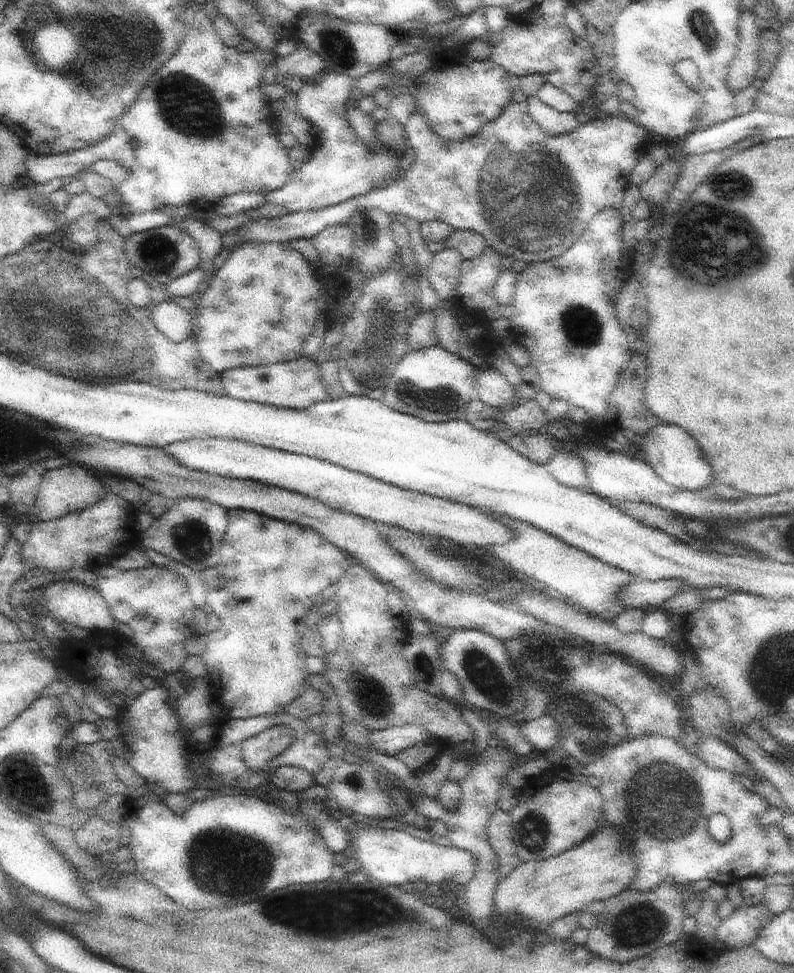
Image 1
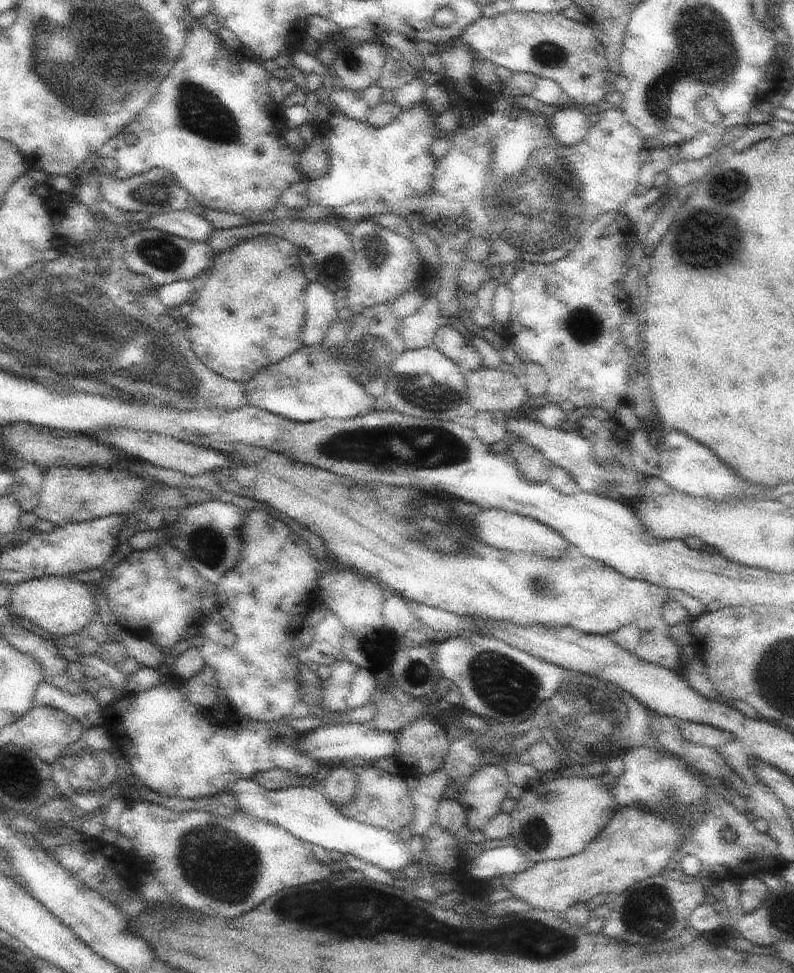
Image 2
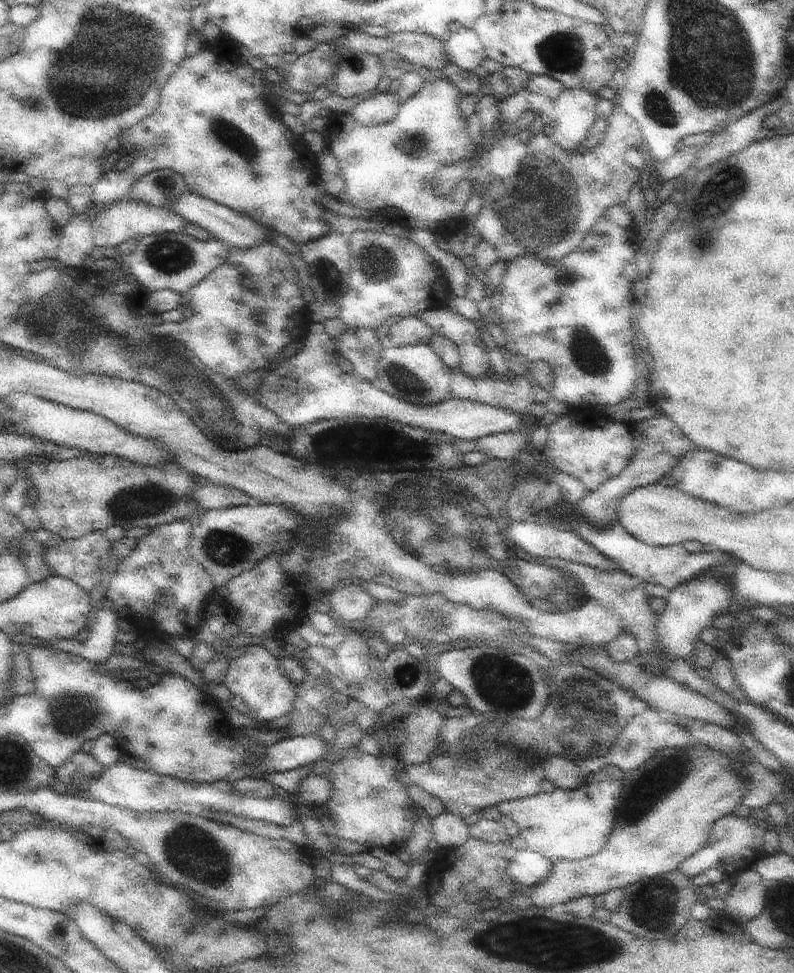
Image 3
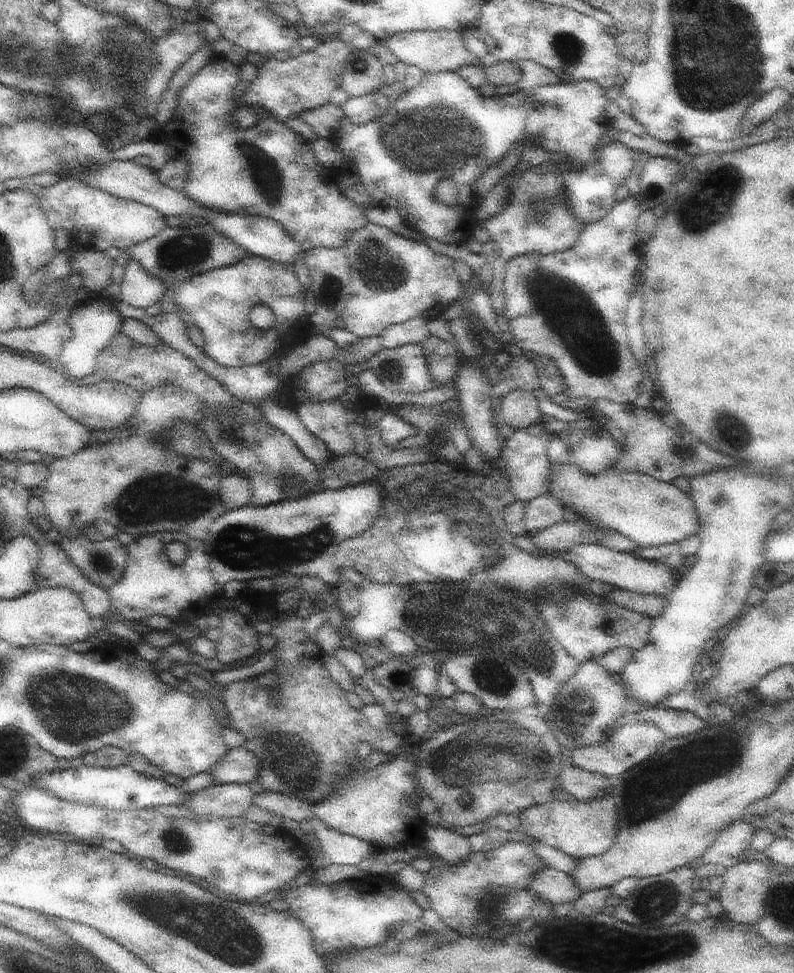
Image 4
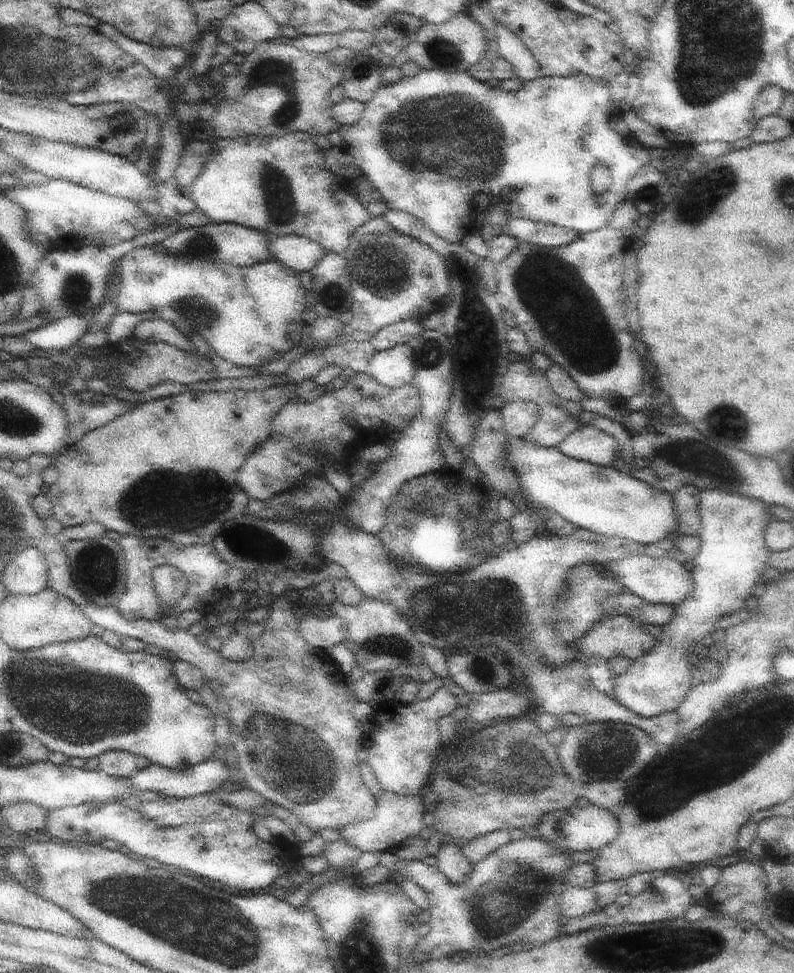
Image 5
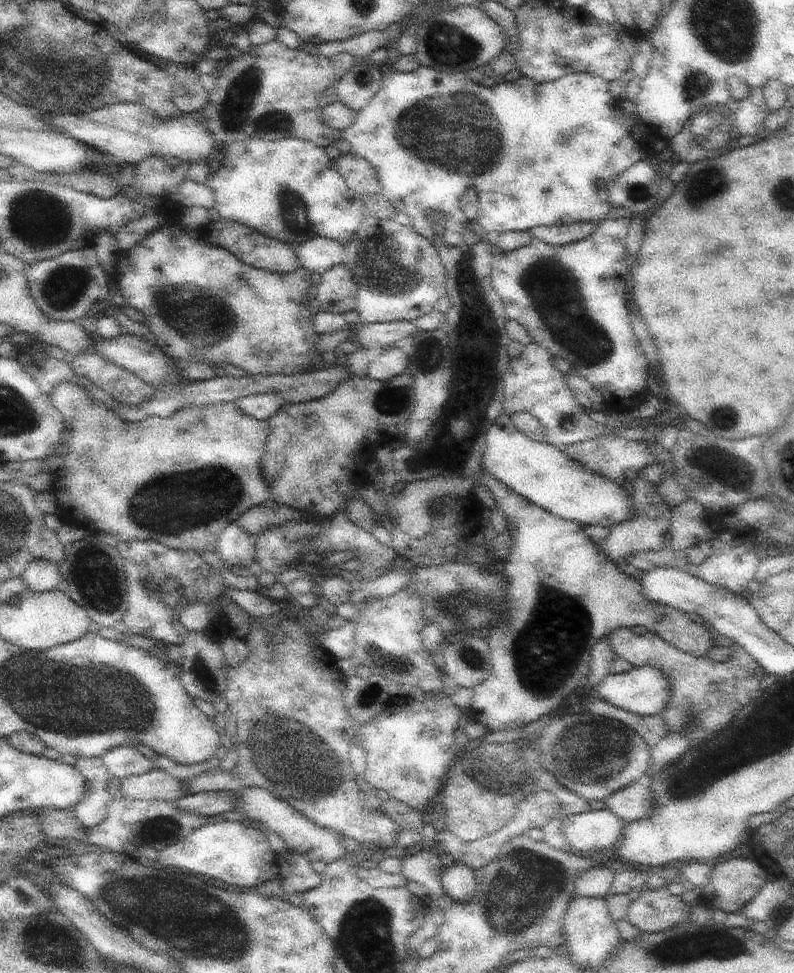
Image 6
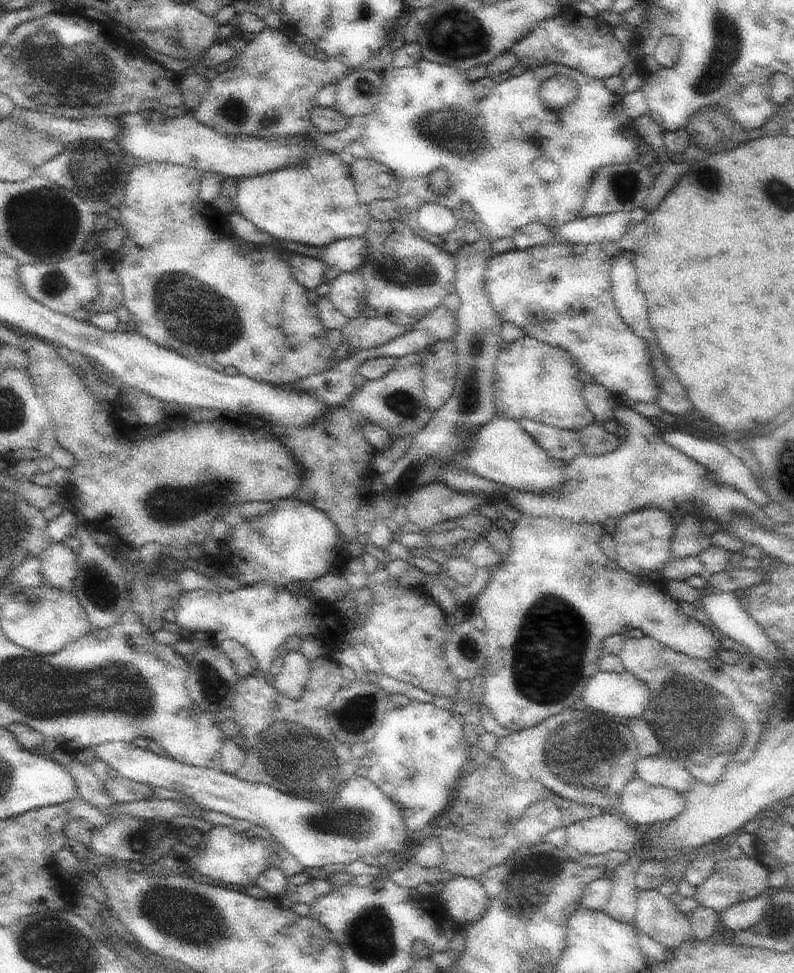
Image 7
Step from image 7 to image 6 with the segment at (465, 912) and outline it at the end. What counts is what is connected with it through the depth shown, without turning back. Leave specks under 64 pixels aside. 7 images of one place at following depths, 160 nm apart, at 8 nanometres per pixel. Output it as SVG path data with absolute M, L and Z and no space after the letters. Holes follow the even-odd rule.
M453 863L451 866L443 868L441 885L446 896L459 903L474 901L478 890L475 870L464 863Z

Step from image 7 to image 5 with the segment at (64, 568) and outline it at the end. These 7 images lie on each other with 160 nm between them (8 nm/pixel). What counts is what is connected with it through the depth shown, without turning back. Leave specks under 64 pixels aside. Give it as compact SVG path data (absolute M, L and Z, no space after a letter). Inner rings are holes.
M28 546L5 566L1 581L12 594L39 593L48 587L46 559L37 548Z

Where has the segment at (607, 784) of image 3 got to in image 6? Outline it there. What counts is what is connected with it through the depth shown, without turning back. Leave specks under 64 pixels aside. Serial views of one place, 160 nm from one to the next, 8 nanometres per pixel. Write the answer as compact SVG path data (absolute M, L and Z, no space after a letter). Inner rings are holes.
M610 809L590 810L580 814L569 814L561 820L561 832L572 848L582 852L592 850L617 850L621 845L626 823Z

